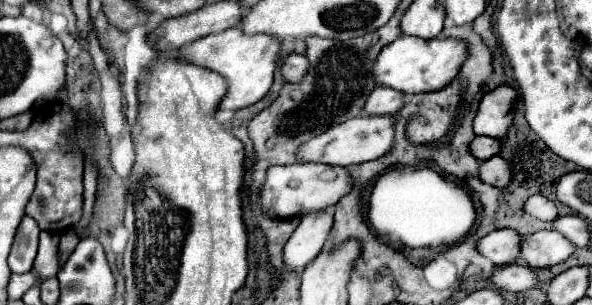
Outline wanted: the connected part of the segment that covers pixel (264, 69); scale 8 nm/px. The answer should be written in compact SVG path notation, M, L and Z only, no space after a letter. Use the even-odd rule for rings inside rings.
M229 28L225 32L209 34L205 38L191 42L189 46L183 46L177 58L181 62L189 62L221 74L227 80L227 92L219 104L219 110L239 110L255 104L269 92L273 84L273 72L275 72L275 60L279 48L281 42L277 42L277 38L273 36L267 34L245 36L241 28Z

